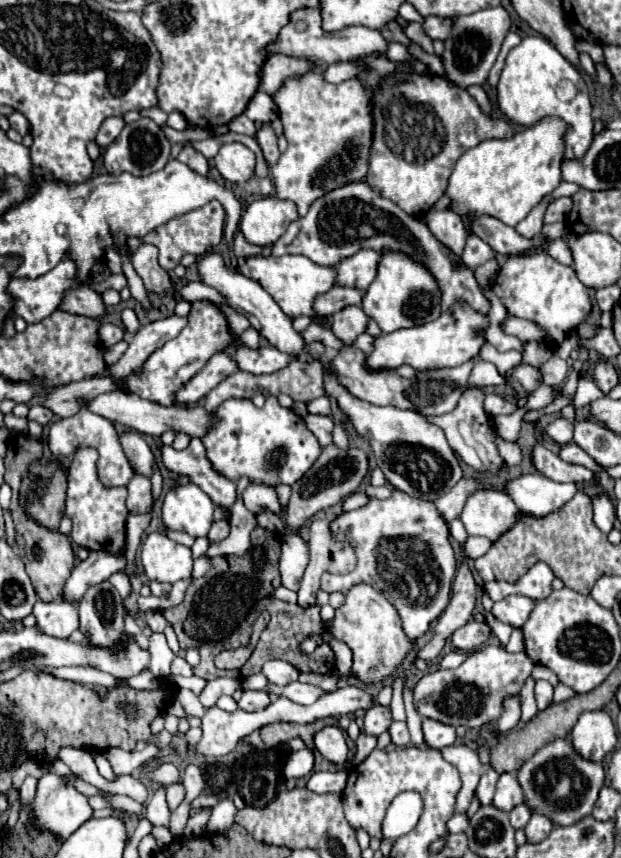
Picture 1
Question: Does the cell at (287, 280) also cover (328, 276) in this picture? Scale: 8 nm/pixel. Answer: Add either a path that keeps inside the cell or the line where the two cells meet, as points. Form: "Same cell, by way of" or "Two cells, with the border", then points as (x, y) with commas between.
Same cell, by way of (293, 285)

